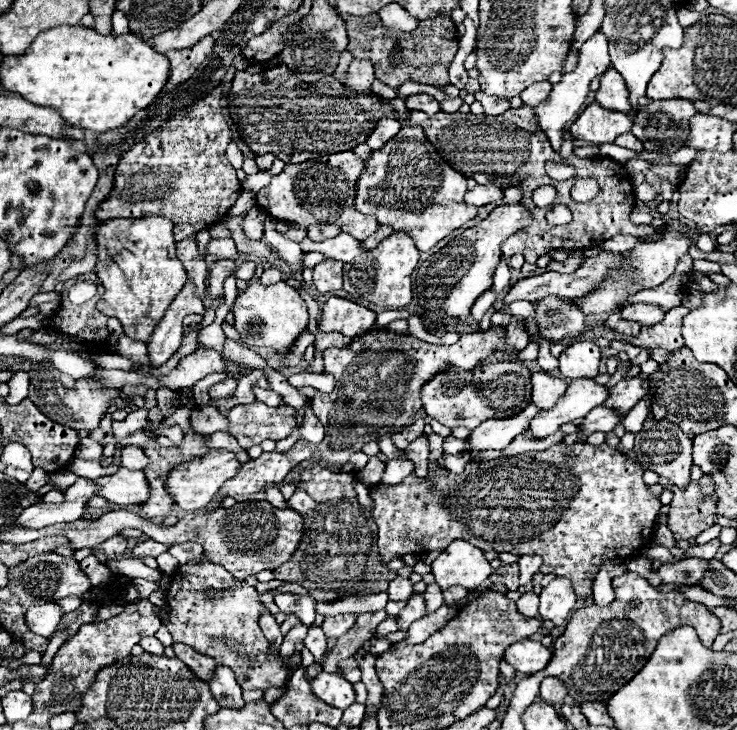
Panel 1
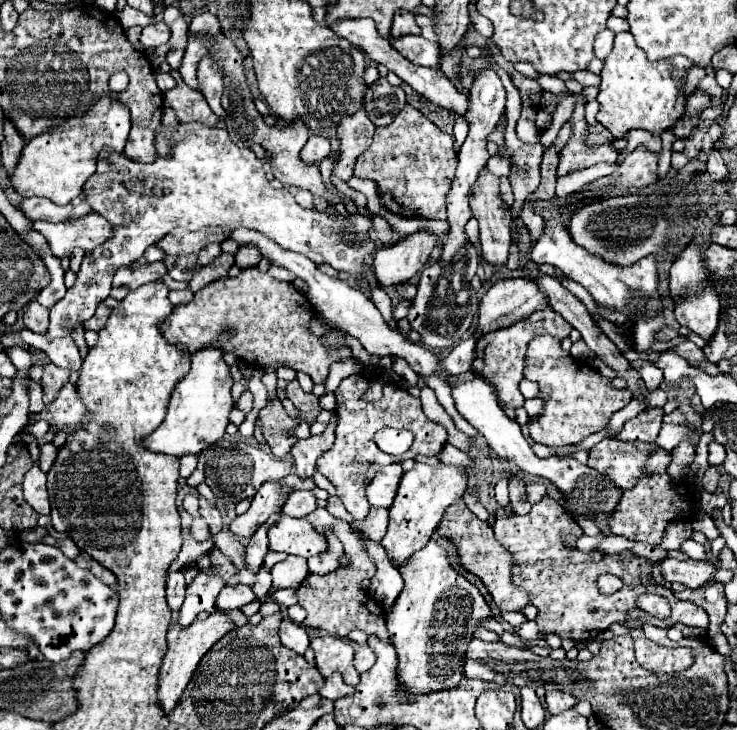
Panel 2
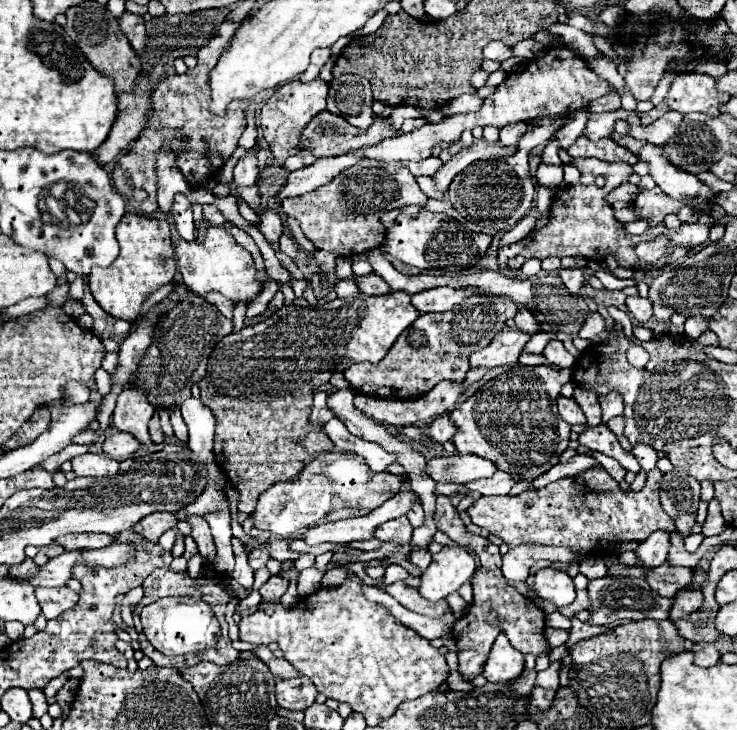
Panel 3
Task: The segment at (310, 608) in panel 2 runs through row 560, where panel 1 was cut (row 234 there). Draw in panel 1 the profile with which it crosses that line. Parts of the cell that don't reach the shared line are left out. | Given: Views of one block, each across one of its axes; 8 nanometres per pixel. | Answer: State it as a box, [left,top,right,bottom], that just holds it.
[258,152,378,240]

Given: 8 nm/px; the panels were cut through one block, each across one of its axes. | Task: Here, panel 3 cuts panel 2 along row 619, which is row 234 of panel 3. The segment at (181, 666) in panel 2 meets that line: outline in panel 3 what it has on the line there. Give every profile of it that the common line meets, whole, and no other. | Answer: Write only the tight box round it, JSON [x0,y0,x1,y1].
[176,220,262,304]

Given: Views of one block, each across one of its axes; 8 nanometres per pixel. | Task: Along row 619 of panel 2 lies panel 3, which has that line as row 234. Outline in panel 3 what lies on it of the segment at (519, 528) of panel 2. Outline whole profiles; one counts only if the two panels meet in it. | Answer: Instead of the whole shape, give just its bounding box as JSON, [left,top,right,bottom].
[508,158,714,270]

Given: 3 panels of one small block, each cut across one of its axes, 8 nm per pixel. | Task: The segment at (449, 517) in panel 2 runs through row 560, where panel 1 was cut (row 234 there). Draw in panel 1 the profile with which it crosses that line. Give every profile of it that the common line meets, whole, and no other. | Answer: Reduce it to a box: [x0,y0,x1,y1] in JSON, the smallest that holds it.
[414,202,534,326]

